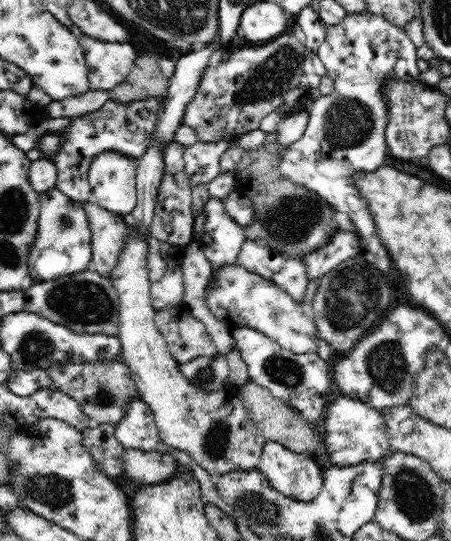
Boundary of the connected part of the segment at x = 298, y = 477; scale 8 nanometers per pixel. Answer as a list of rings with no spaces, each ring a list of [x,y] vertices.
[[[266,440],[257,469],[277,491],[295,501],[305,502],[316,499],[324,483],[324,466],[316,458],[304,453],[295,453],[276,441]]]

